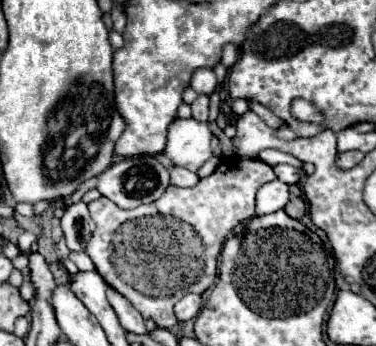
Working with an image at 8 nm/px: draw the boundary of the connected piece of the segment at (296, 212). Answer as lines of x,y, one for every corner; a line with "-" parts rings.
295,184
289,188
289,204
285,206
285,212
287,212
291,218
303,218
305,212
307,212
303,194
301,194
299,186
295,186

